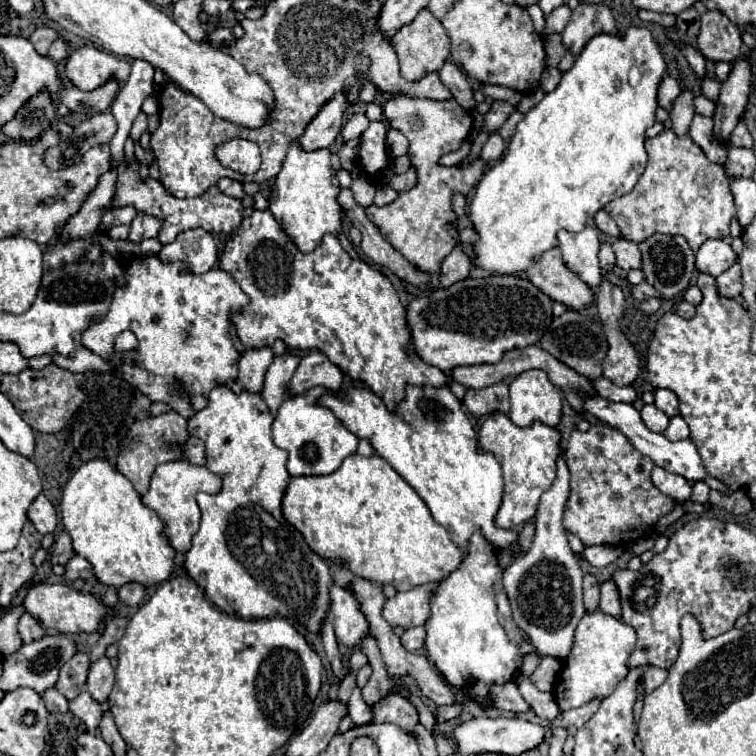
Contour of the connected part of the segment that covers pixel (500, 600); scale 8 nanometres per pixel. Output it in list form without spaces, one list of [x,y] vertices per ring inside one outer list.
[[[476,529],[472,539],[468,541],[468,553],[460,567],[452,571],[446,579],[438,583],[438,587],[430,593],[430,609],[432,615],[424,623],[426,629],[426,649],[428,659],[438,667],[438,671],[444,675],[444,679],[462,689],[466,681],[472,681],[470,689],[466,691],[470,697],[474,697],[480,705],[488,705],[488,687],[490,683],[506,683],[512,679],[514,671],[522,665],[522,655],[518,651],[520,645],[520,627],[512,619],[510,603],[506,597],[506,591],[502,587],[502,567],[496,561],[494,545]]]

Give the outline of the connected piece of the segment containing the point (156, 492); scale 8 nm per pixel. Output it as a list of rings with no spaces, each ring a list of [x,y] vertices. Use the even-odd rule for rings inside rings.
[[[172,461],[172,463],[162,463],[160,467],[156,467],[154,475],[152,475],[152,483],[150,483],[150,491],[142,497],[142,503],[150,509],[154,509],[166,523],[164,533],[170,539],[170,545],[180,551],[186,553],[192,547],[192,535],[198,531],[198,523],[200,523],[200,507],[196,503],[196,493],[204,491],[204,493],[218,493],[222,487],[222,481],[218,475],[210,473],[206,467],[200,465],[192,465],[188,461]]]

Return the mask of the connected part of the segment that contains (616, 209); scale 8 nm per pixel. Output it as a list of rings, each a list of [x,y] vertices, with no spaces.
[[[670,129],[654,139],[646,139],[646,151],[648,165],[638,185],[628,195],[608,203],[608,211],[618,223],[622,237],[640,243],[652,233],[682,235],[692,251],[698,251],[698,247],[710,237],[726,237],[736,207],[724,167],[708,161],[702,149],[692,143],[690,135],[678,137]]]

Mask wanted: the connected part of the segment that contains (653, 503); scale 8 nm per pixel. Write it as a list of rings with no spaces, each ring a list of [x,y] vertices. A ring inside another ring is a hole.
[[[598,423],[586,433],[574,431],[568,441],[566,463],[570,469],[570,497],[564,509],[564,529],[580,537],[584,545],[628,545],[648,533],[648,529],[652,529],[656,521],[676,505],[672,497],[660,493],[652,485],[652,459],[644,459],[644,455],[640,455],[640,451],[636,451],[632,443],[624,439],[624,433],[616,431],[614,427]]]

